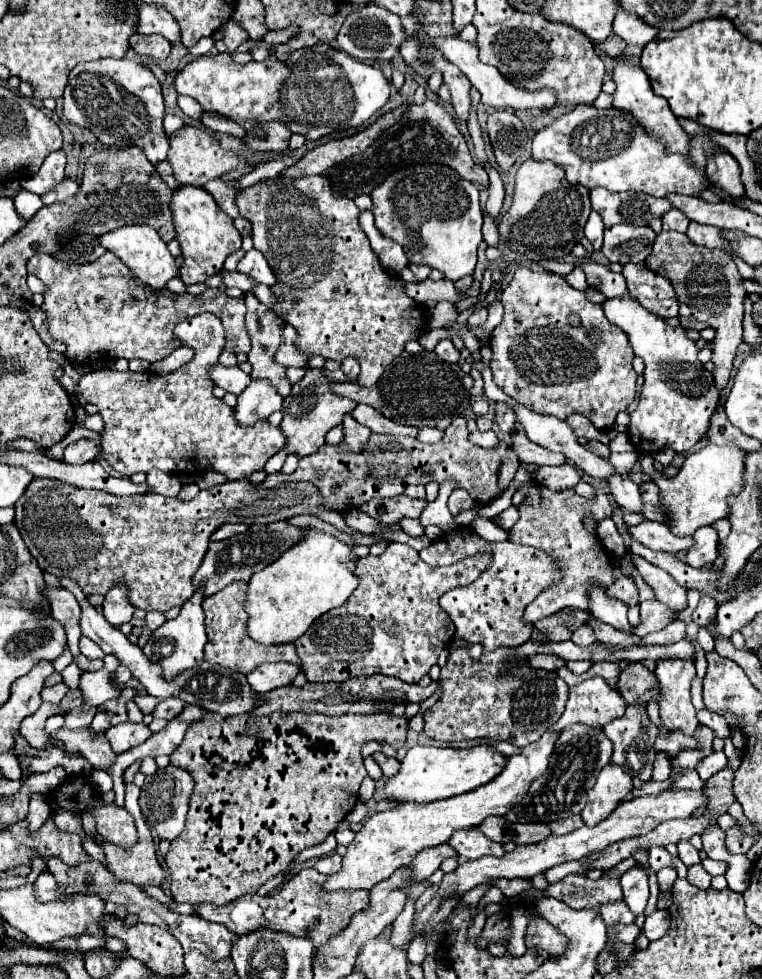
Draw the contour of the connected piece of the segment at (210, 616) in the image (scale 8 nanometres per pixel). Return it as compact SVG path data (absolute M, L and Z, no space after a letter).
M237 581L233 585L227 585L225 589L221 589L221 593L215 593L213 597L205 597L205 601L203 601L205 627L207 627L205 661L221 665L221 667L229 667L229 669L239 671L243 675L247 675L253 669L257 669L259 665L271 663L271 661L289 661L289 663L295 663L301 667L301 661L297 657L293 643L287 643L287 645L253 643L253 639L247 635L247 629L245 629L245 621L247 621L247 613L243 609L245 593L247 593L247 583Z

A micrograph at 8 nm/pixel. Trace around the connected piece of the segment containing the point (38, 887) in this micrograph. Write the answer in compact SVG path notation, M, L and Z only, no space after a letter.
M41 873L37 877L37 881L35 881L35 897L41 903L55 901L55 897L57 897L57 883L53 881L51 873Z

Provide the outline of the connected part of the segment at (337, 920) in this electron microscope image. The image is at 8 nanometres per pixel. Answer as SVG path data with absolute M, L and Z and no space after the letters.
M305 867L299 873L295 873L281 889L279 893L271 893L267 897L261 895L241 895L233 903L215 907L215 905L197 905L195 909L199 915L213 923L223 923L229 931L237 935L247 935L251 931L257 931L261 927L271 931L285 931L293 937L307 937L313 941L315 949L325 945L327 939L341 933L351 917L357 911L363 911L369 907L369 891L325 891L321 885L327 881L325 875L321 875L313 867Z

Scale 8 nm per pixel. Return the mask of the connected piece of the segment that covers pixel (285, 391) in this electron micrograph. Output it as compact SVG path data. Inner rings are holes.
M245 293L245 303L247 303L247 317L245 317L245 325L249 329L249 335L251 335L251 341L253 341L253 347L249 351L249 363L253 365L253 371L251 371L251 377L253 379L267 379L281 397L287 397L289 395L289 389L291 389L291 383L287 381L287 375L285 375L285 367L283 365L277 365L273 353L277 351L277 345L281 343L281 333L283 333L283 327L285 323L273 313L269 311L253 293Z

